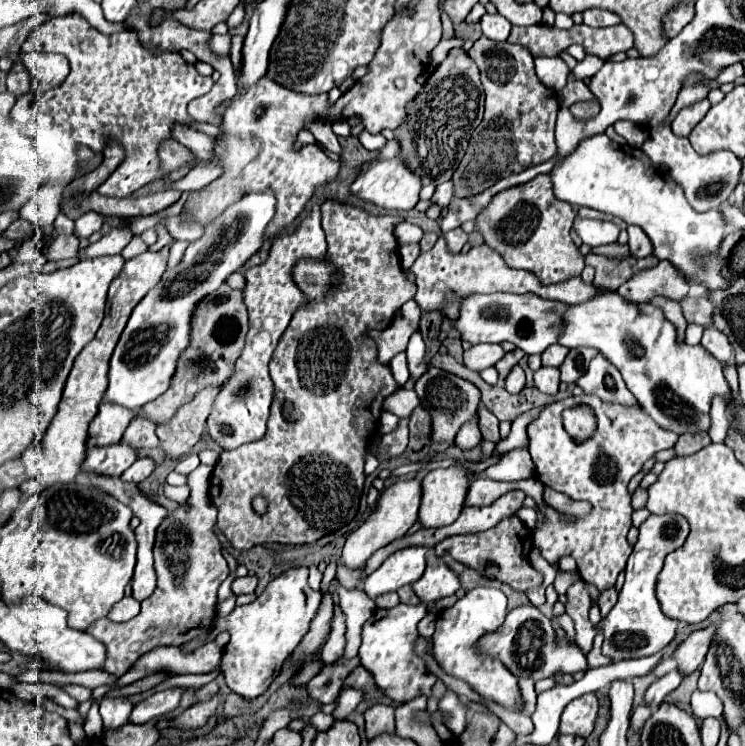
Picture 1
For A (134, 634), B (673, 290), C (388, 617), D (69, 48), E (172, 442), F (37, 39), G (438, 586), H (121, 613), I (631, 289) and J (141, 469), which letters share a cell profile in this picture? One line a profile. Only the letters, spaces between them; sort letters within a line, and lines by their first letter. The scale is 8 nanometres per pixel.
A
B I
C
D F
E
G
H
J

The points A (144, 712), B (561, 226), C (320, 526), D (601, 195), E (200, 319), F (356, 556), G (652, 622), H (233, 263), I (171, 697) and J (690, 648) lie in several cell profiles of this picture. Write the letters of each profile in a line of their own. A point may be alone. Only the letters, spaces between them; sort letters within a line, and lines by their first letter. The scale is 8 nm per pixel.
A I
B
C
D
E
F
G
H
J

